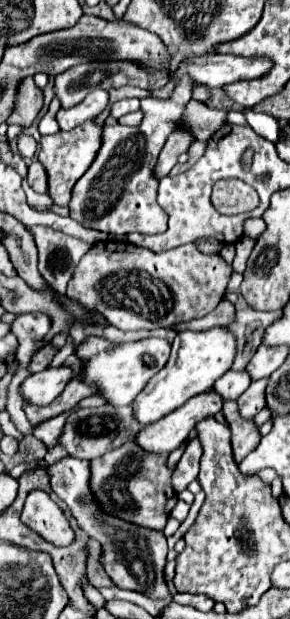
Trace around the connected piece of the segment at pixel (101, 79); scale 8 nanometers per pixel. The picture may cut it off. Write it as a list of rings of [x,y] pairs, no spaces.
[[[108,61],[108,63],[88,63],[88,65],[76,65],[60,75],[56,75],[54,79],[54,95],[60,99],[60,105],[64,109],[78,105],[90,91],[98,89],[120,89],[126,85],[132,87],[140,87],[140,89],[148,89],[154,91],[158,87],[164,87],[168,83],[168,73],[144,73],[144,69],[136,69],[136,65],[128,63],[128,61]]]

